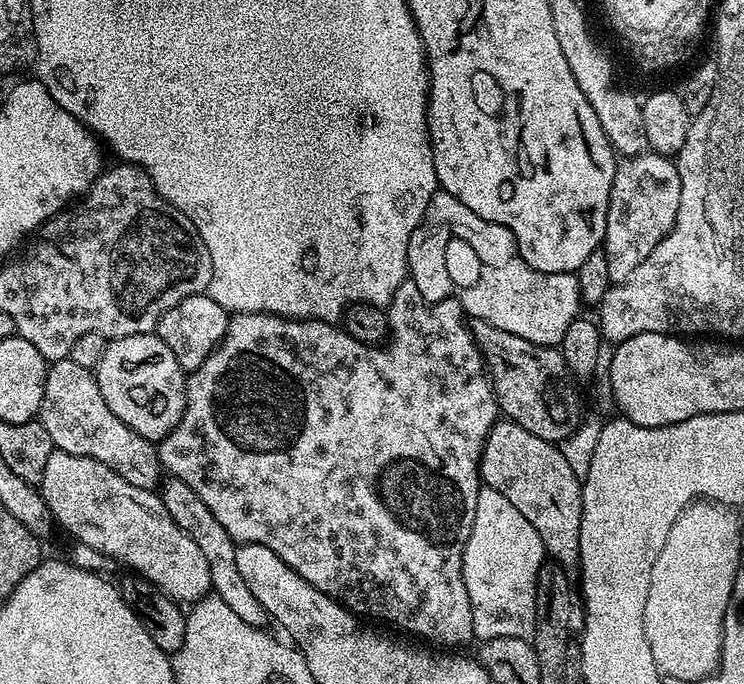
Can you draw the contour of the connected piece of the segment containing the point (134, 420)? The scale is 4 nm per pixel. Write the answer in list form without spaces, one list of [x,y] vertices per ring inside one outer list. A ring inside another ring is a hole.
[[[143,332],[107,341],[94,375],[106,406],[142,438],[159,442],[178,426],[184,413],[186,373],[178,366],[178,358],[170,354],[170,346],[155,334]]]

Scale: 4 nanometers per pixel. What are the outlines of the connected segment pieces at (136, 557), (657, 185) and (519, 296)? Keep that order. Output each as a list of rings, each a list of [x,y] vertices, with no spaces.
[[[53,450],[50,454],[46,470],[42,470],[38,487],[40,497],[52,512],[53,521],[59,527],[61,524],[73,536],[71,538],[73,541],[94,546],[94,550],[106,554],[123,567],[125,564],[128,570],[149,580],[155,588],[162,590],[162,594],[166,594],[181,605],[191,606],[212,592],[210,570],[206,566],[206,558],[202,558],[202,550],[198,550],[198,546],[194,546],[194,538],[186,535],[174,522],[174,518],[166,514],[166,506],[155,491],[130,486],[126,478],[114,474],[110,466],[94,458],[66,454],[59,450]]]
[[[651,150],[621,159],[616,165],[614,186],[606,212],[606,234],[602,250],[609,263],[612,284],[621,284],[634,274],[650,250],[676,225],[680,179],[675,163],[667,155]]]
[[[443,190],[437,191],[432,197],[428,214],[418,232],[418,242],[408,245],[408,271],[410,279],[428,303],[453,298],[471,319],[489,322],[500,330],[516,334],[543,348],[560,345],[562,334],[566,334],[566,326],[577,323],[579,316],[576,315],[582,309],[577,273],[534,270],[522,258],[516,239],[506,226],[478,218],[474,210],[462,206],[458,198]]]

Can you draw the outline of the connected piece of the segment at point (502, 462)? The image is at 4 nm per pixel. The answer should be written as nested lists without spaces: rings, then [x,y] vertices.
[[[497,419],[480,455],[480,478],[487,487],[489,484],[493,488],[496,496],[508,498],[511,505],[534,526],[542,538],[545,553],[561,568],[572,570],[572,567],[579,565],[583,551],[583,483],[579,473],[576,474],[571,462],[559,448],[551,440],[538,438],[538,434],[530,434],[530,430],[522,430],[522,426],[512,420]]]

